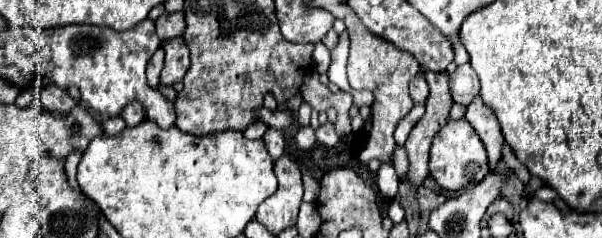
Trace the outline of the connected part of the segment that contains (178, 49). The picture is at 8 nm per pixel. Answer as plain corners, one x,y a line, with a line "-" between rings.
171,38
161,42
161,48
165,50
165,64
161,72
161,84
171,86
175,82
181,82
183,74
189,68
189,50
183,42
183,38

